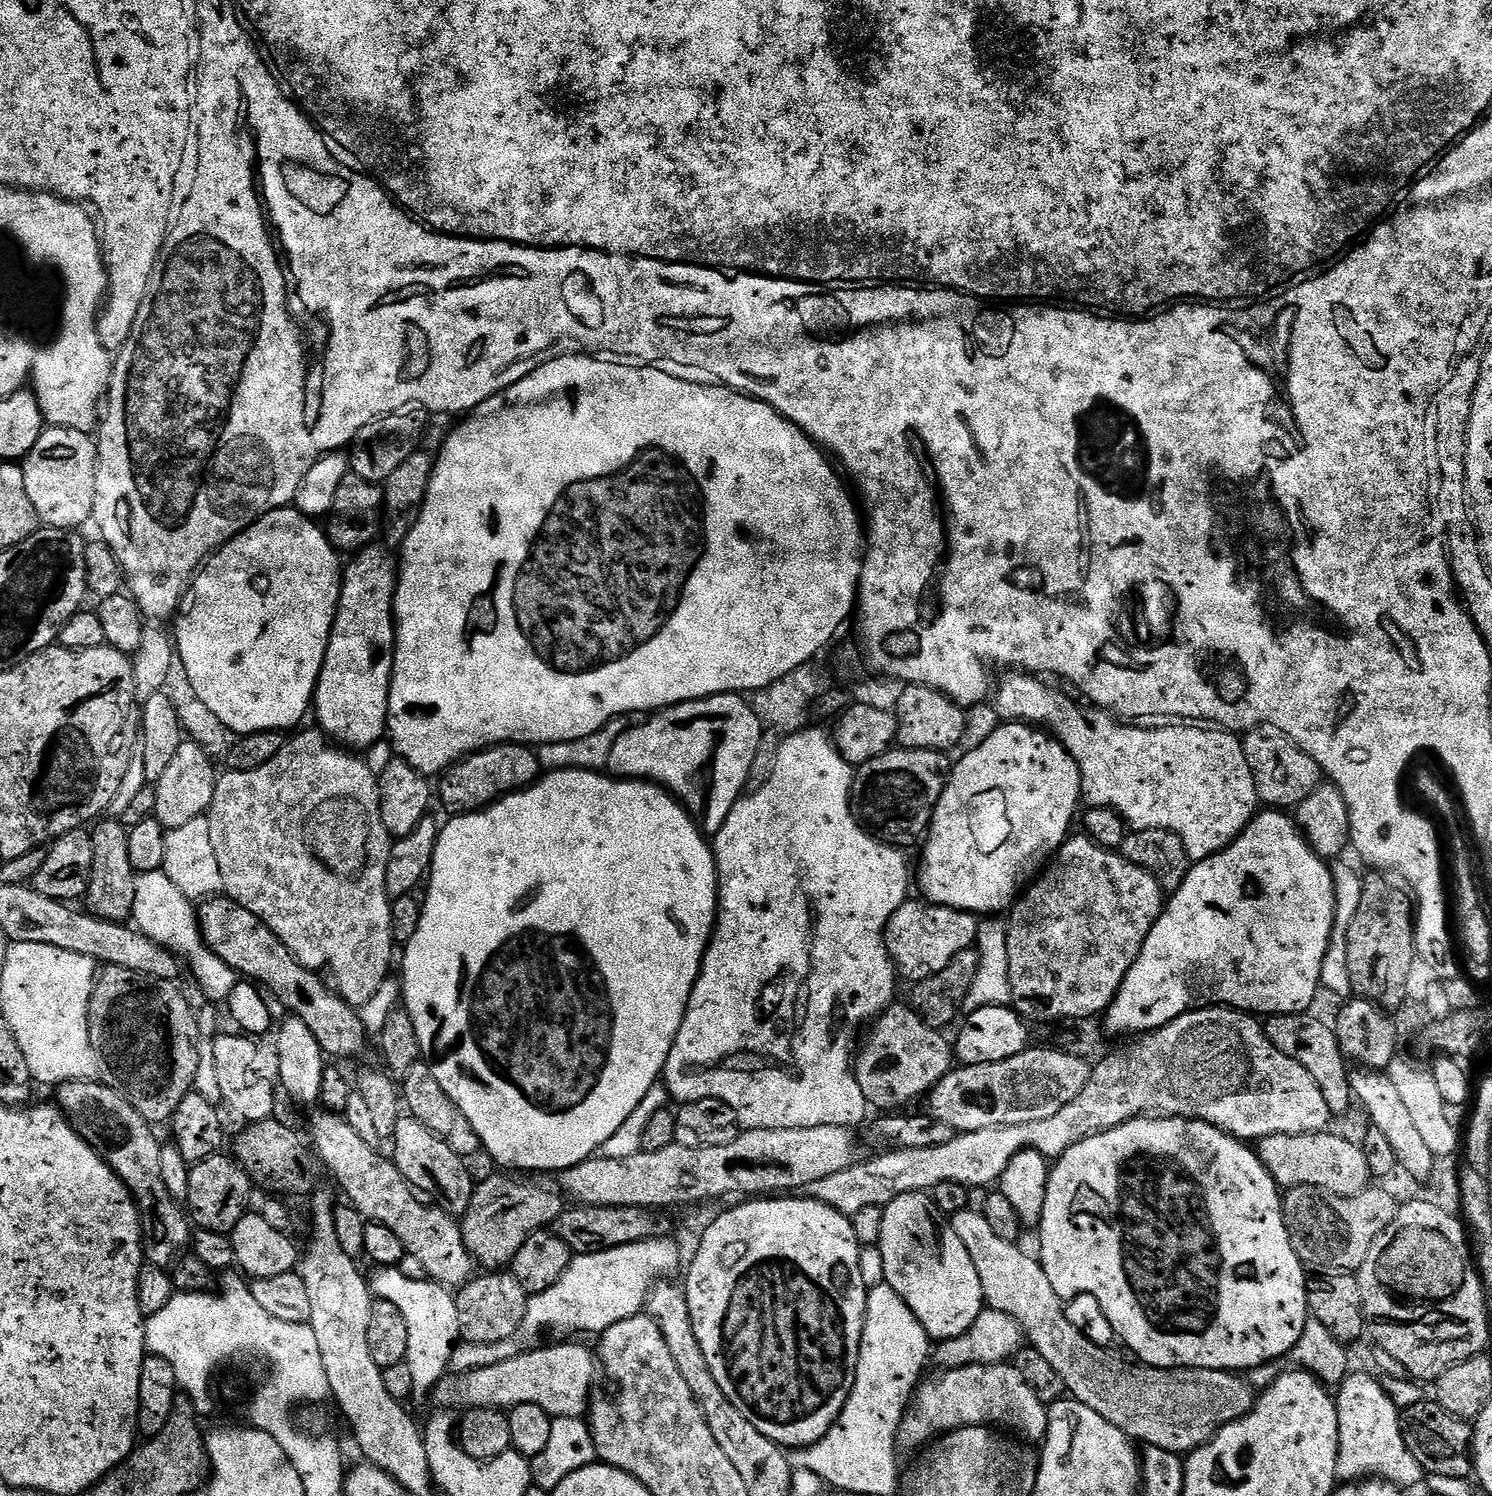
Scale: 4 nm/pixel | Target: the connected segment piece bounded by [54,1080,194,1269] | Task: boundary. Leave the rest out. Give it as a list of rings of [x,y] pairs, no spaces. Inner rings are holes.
[[[67,1080],[55,1089],[55,1103],[68,1117],[73,1128],[92,1145],[104,1161],[122,1178],[136,1199],[140,1212],[140,1230],[144,1233],[144,1258],[147,1263],[167,1269],[189,1247],[193,1239],[190,1217],[185,1205],[170,1198],[162,1182],[161,1141],[156,1141],[153,1125],[126,1102],[113,1088],[96,1080]]]

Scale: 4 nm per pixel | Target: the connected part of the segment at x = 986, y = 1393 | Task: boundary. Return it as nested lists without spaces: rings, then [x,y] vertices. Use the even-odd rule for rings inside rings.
[[[1011,1363],[962,1366],[941,1371],[939,1375],[937,1380],[919,1385],[904,1421],[900,1423],[898,1444],[901,1449],[923,1449],[929,1442],[949,1432],[957,1432],[959,1428],[1013,1428],[1017,1437],[1028,1442],[1043,1441],[1047,1435],[1048,1405],[1030,1390],[1026,1378],[1022,1378]]]

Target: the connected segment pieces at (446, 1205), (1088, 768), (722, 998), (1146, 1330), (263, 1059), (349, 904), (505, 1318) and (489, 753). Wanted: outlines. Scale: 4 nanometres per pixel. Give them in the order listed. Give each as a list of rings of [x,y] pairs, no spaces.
[[[410,1114],[401,1115],[398,1126],[390,1141],[390,1159],[398,1166],[398,1170],[408,1179],[408,1183],[423,1194],[435,1207],[447,1212],[449,1216],[463,1217],[472,1207],[472,1190],[474,1179],[468,1173],[465,1157],[454,1154],[434,1130],[422,1126],[418,1118]]]
[[[1014,672],[1005,676],[1008,677],[993,695],[992,707],[1003,721],[1039,726],[1055,736],[1078,766],[1083,803],[1093,808],[1114,810],[1134,832],[1169,828],[1182,838],[1189,861],[1205,860],[1234,843],[1261,807],[1243,741],[1237,733],[1215,726],[1197,726],[1192,722],[1176,722],[1171,725],[1173,728],[1133,726],[1095,706],[1085,706],[1079,699],[1071,700],[1066,693],[1043,684],[1048,682],[1035,675]]]
[[[807,726],[779,741],[776,761],[772,773],[764,780],[757,792],[749,791],[736,801],[726,814],[722,830],[714,838],[716,873],[720,883],[720,907],[716,909],[716,927],[712,929],[712,940],[704,955],[700,973],[682,1026],[674,1038],[674,1046],[662,1073],[662,1083],[668,1089],[669,1097],[681,1105],[700,1099],[718,1099],[734,1110],[739,1123],[750,1128],[805,1128],[806,1126],[857,1126],[870,1112],[870,1106],[858,1086],[853,1061],[848,1060],[848,1048],[836,1037],[836,1016],[840,1020],[875,1021],[894,1003],[898,973],[896,963],[890,958],[884,931],[888,928],[894,910],[909,899],[908,887],[913,887],[914,872],[908,869],[908,860],[903,851],[891,842],[883,844],[870,833],[864,832],[865,825],[852,813],[852,778],[854,768],[843,760],[836,749],[833,737],[820,728]]]
[[[1137,1116],[1136,1119],[1126,1122],[1122,1126],[1116,1126],[1114,1130],[1106,1130],[1102,1134],[1091,1136],[1082,1142],[1078,1142],[1078,1146],[1072,1146],[1070,1150],[1066,1150],[1066,1154],[1062,1154],[1051,1165],[1048,1174],[1048,1185],[1046,1186],[1046,1206],[1042,1210],[1038,1235],[1040,1235],[1038,1259],[1046,1270],[1046,1278],[1050,1278],[1050,1286],[1054,1286],[1054,1294],[1058,1294],[1058,1298],[1065,1302],[1071,1302],[1075,1296],[1093,1296],[1096,1299],[1097,1306],[1104,1311],[1104,1316],[1108,1319],[1109,1326],[1120,1335],[1121,1342],[1125,1344],[1123,1347],[1129,1353],[1132,1351],[1133,1354],[1131,1353],[1131,1355],[1141,1364],[1149,1364],[1155,1368],[1205,1368],[1206,1370],[1222,1370],[1223,1372],[1244,1374],[1263,1364],[1275,1364],[1283,1361],[1284,1355],[1290,1350],[1294,1350],[1298,1338],[1302,1338],[1302,1330],[1306,1330],[1310,1319],[1307,1298],[1310,1280],[1304,1277],[1306,1275],[1305,1266],[1298,1258],[1298,1254],[1290,1242],[1290,1234],[1284,1221],[1284,1201],[1281,1186],[1276,1183],[1276,1180],[1271,1176],[1270,1170],[1257,1156],[1255,1147],[1249,1146],[1236,1136],[1231,1136],[1231,1134],[1224,1132],[1210,1122],[1187,1120],[1177,1116]]]
[[[222,1034],[211,1041],[223,1103],[228,1104],[247,1123],[271,1119],[274,1115],[280,1079],[276,1041],[268,1038],[257,1042],[247,1035],[234,1034]]]
[[[297,731],[293,735],[297,736],[293,740],[291,738],[285,742],[274,758],[270,758],[265,765],[245,772],[228,770],[217,779],[212,807],[206,813],[210,822],[210,842],[214,842],[214,854],[218,854],[218,870],[222,870],[223,891],[227,896],[234,902],[246,906],[246,910],[250,910],[250,914],[254,914],[262,922],[266,922],[266,926],[270,926],[270,930],[274,930],[274,934],[278,934],[278,938],[284,943],[286,950],[290,950],[290,954],[294,954],[294,958],[302,966],[313,970],[324,970],[324,967],[328,966],[331,975],[338,978],[339,995],[343,996],[344,1000],[353,1008],[359,1010],[366,1002],[370,1001],[370,998],[374,998],[378,988],[390,976],[388,967],[392,964],[392,950],[394,950],[391,916],[393,897],[389,896],[386,890],[386,866],[390,866],[390,850],[394,838],[382,822],[377,773],[371,772],[356,757],[359,755],[349,754],[334,746],[333,741],[325,736],[323,731],[304,731]]]
[[[492,1270],[480,1275],[469,1280],[455,1293],[460,1334],[470,1344],[502,1342],[515,1334],[518,1326],[522,1326],[530,1293],[522,1290],[522,1282],[518,1282],[511,1271]]]
[[[493,744],[472,755],[457,760],[447,772],[439,777],[438,800],[444,803],[448,814],[478,812],[496,803],[512,792],[529,788],[542,775],[535,751],[527,744]]]

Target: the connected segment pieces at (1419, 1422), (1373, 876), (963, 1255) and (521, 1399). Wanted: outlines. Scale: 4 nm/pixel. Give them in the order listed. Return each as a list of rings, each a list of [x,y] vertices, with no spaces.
[[[1428,1398],[1410,1405],[1408,1409],[1405,1407],[1400,1425],[1410,1454],[1418,1458],[1418,1466],[1422,1466],[1428,1476],[1468,1480],[1473,1475],[1472,1424],[1469,1421],[1459,1420],[1454,1414],[1442,1410],[1435,1399]]]
[[[1372,870],[1363,877],[1364,889],[1358,912],[1350,924],[1347,961],[1349,962],[1350,986],[1359,999],[1372,1000],[1385,1010],[1397,1010],[1407,998],[1406,982],[1409,981],[1410,966],[1416,955],[1416,922],[1414,919],[1414,900],[1403,887],[1395,888],[1387,875]]]
[[[928,1192],[902,1194],[894,1198],[894,1202],[885,1204],[883,1210],[882,1238],[878,1246],[882,1250],[882,1262],[886,1265],[884,1282],[900,1295],[906,1306],[910,1306],[914,1318],[922,1322],[933,1341],[949,1340],[958,1338],[958,1334],[966,1334],[986,1305],[982,1282],[978,1282],[978,1270],[974,1270],[974,1262],[970,1262],[966,1246],[962,1246],[962,1238],[954,1234],[949,1217],[940,1212]]]
[[[556,1342],[553,1343],[553,1348],[541,1346],[525,1350],[506,1362],[457,1375],[453,1384],[451,1379],[445,1378],[435,1389],[434,1397],[436,1396],[440,1406],[452,1403],[464,1404],[463,1406],[468,1408],[511,1410],[523,1404],[533,1404],[548,1412],[552,1418],[583,1417],[590,1407],[598,1360],[593,1349],[591,1352],[590,1349],[576,1343],[580,1342]]]

